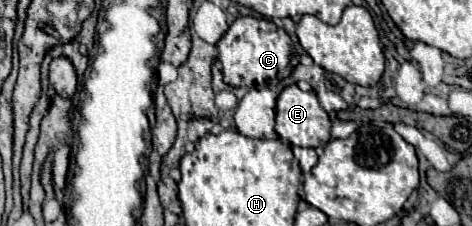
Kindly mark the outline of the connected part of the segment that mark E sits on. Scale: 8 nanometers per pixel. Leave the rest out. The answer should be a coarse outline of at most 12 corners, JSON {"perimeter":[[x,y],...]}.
{"perimeter":[[296,84],[276,102],[276,132],[292,146],[320,148],[330,118]]}

